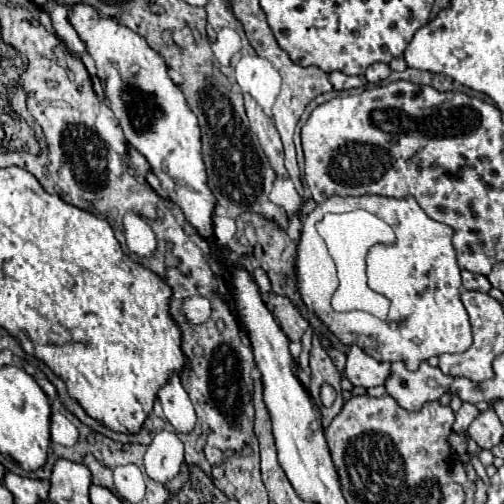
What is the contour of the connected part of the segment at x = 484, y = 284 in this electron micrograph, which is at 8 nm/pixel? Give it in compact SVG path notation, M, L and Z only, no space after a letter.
M461 271L461 277L463 277L463 287L469 289L469 291L487 293L491 289L491 283L487 281L485 275L475 275L475 273L469 273L469 271Z

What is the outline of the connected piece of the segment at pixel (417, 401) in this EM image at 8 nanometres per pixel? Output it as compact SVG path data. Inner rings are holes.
M425 361L417 371L405 369L405 363L393 363L385 387L403 409L419 411L423 403L441 399L449 391L451 383L453 377L447 377L439 367L431 367Z

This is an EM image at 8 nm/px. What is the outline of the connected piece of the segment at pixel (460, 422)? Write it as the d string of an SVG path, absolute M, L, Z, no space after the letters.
M463 403L463 407L457 411L457 419L453 425L453 431L467 431L467 427L471 425L471 421L479 415L479 409L471 403Z

